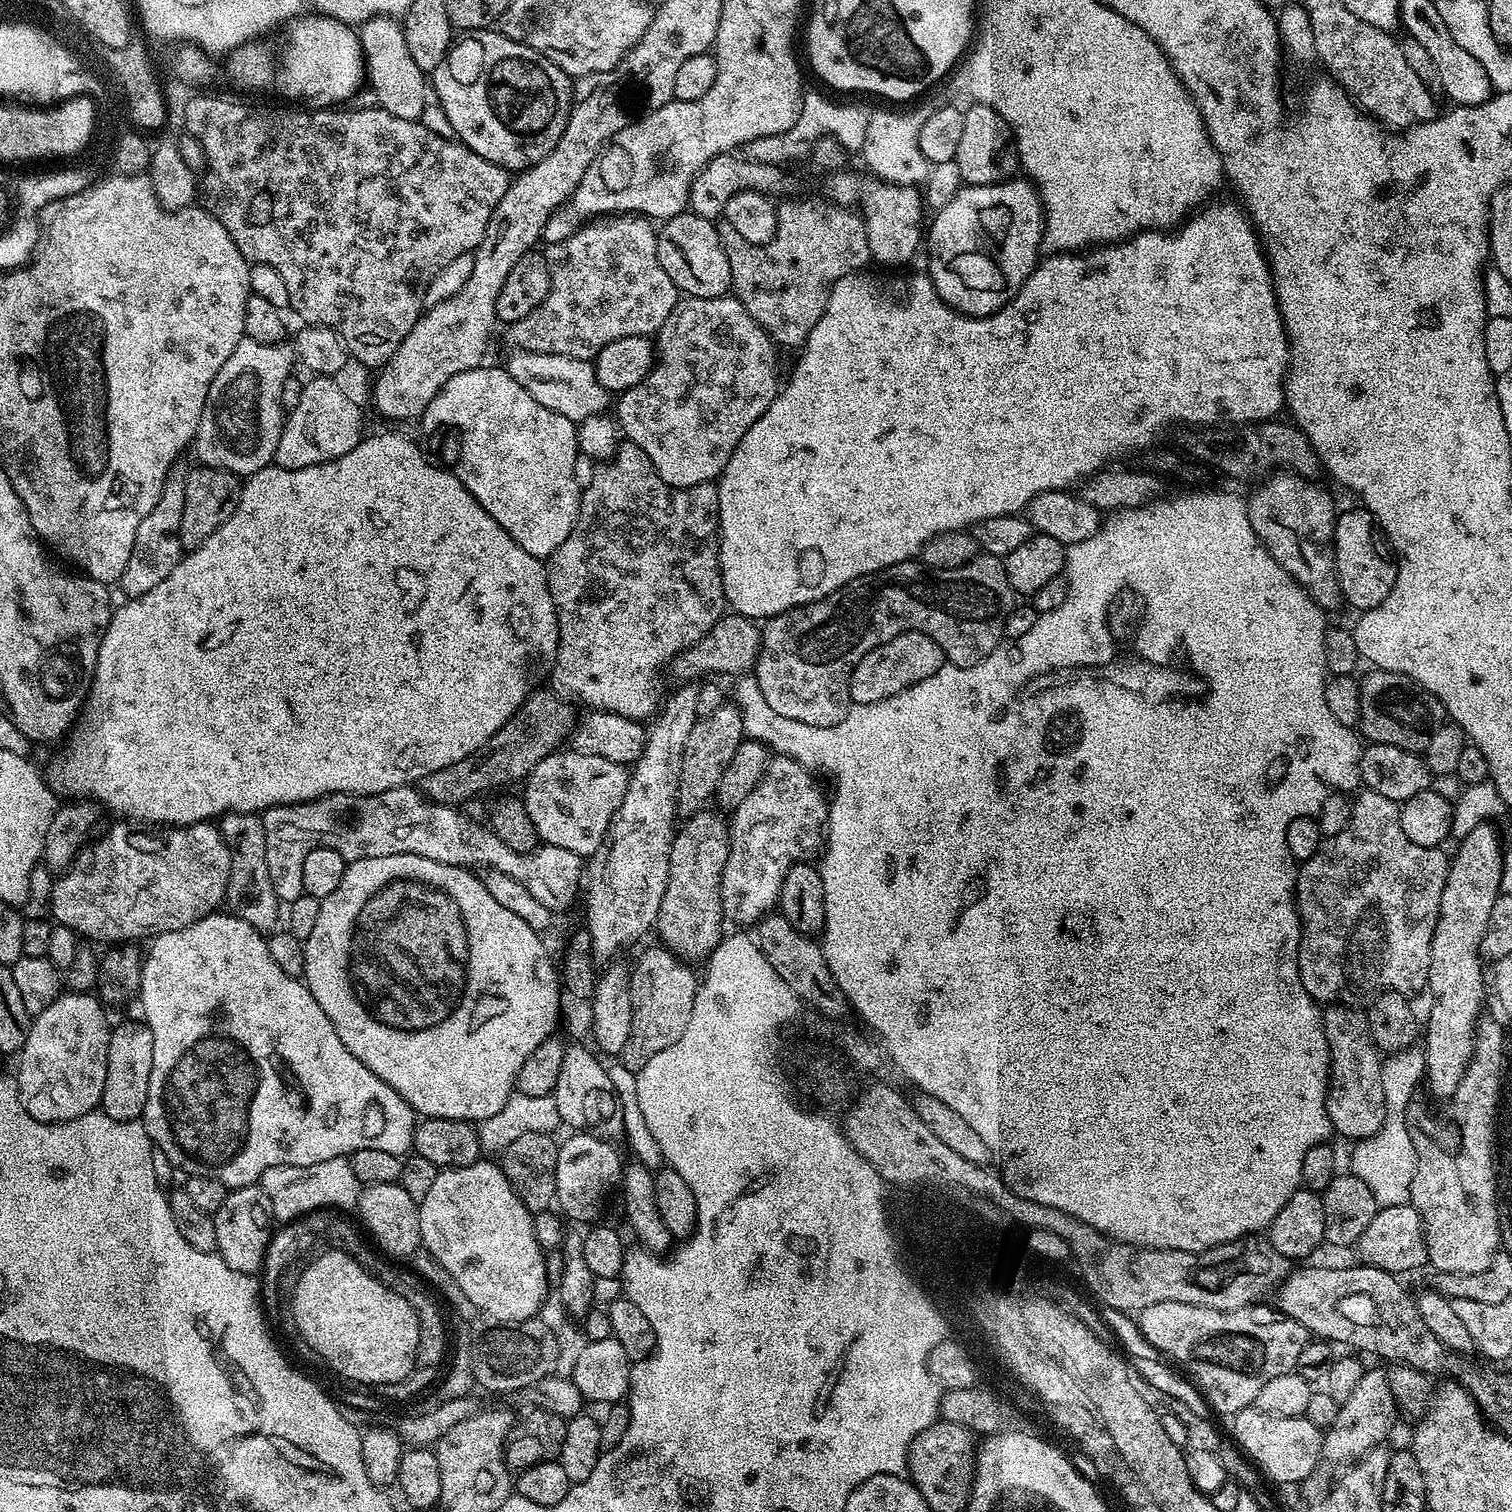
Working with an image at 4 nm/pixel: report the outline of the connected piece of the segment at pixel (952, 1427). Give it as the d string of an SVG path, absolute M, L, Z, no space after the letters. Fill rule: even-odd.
M947 1422L931 1424L913 1442L910 1456L910 1472L913 1477L921 1476L918 1487L922 1495L932 1502L935 1496L956 1500L960 1492L967 1493L976 1475L977 1449L978 1436L971 1428Z

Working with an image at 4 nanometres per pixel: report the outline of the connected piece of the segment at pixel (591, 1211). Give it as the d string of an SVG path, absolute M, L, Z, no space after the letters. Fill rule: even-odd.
M580 1130L558 1147L556 1167L556 1204L565 1217L572 1220L592 1220L600 1212L612 1187L622 1180L622 1159L607 1139Z

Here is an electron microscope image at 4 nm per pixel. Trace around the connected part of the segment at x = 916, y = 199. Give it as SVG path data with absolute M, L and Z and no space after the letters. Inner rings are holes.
M836 170L829 175L832 177L828 180L826 196L837 204L858 209L864 218L872 260L880 264L904 264L919 248L921 251L922 229L926 224L926 204L921 189L911 184L887 184L871 174L859 176L856 172L844 171Z

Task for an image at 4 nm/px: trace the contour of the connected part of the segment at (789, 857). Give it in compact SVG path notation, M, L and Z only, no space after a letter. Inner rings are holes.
M777 755L769 761L759 785L733 809L729 823L731 844L720 879L720 901L727 921L755 925L777 905L789 870L821 853L829 803L813 776L792 757Z

